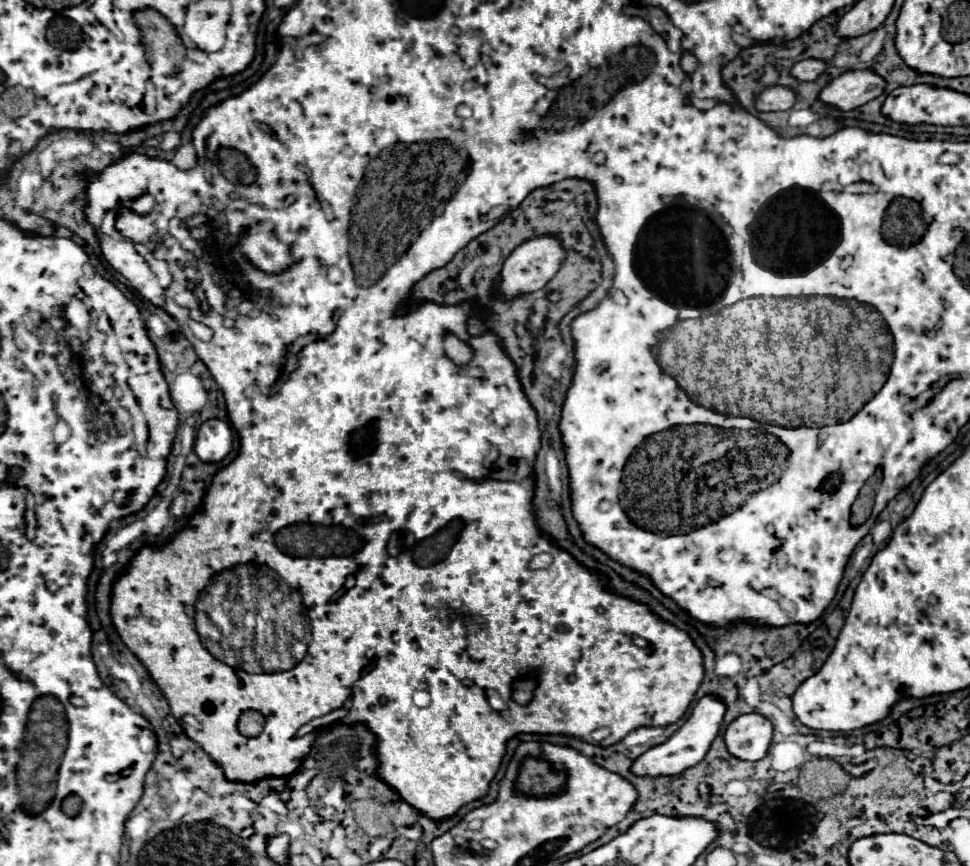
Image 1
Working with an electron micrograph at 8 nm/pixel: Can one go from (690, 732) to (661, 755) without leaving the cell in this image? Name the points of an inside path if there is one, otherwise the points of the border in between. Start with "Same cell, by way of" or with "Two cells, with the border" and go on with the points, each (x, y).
Same cell, by way of (675, 742)

